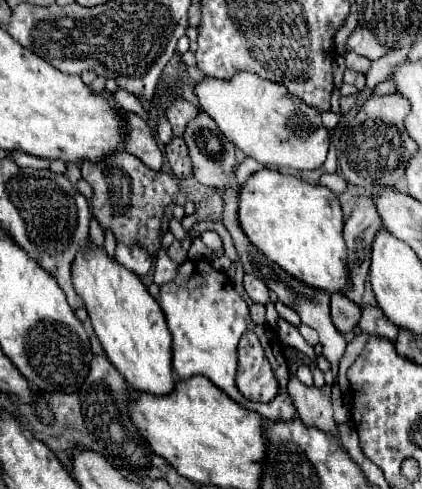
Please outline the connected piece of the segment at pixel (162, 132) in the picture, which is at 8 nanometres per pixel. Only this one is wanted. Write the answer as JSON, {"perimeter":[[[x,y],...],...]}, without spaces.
{"perimeter":[[[158,117],[158,125],[156,125],[156,141],[162,143],[162,145],[166,145],[166,143],[170,141],[170,137],[172,137],[172,131],[170,131],[168,121],[166,121],[164,117]]]}

